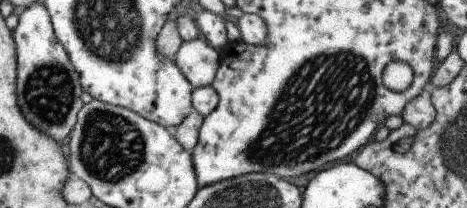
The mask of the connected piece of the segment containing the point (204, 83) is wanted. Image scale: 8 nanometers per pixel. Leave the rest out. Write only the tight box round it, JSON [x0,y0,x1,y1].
[176,38,220,88]

